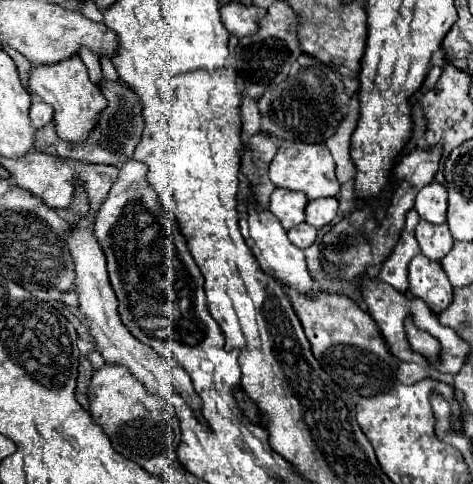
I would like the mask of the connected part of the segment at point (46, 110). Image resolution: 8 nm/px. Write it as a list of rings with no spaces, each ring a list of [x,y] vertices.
[[[34,100],[30,106],[30,120],[34,128],[42,128],[48,122],[52,122],[52,108],[50,104],[42,102],[42,100]]]

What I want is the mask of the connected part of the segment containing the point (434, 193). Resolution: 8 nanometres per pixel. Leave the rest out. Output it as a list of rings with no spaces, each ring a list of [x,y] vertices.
[[[438,182],[428,184],[416,196],[416,210],[418,210],[420,218],[430,224],[444,224],[446,208],[448,208],[448,192]]]

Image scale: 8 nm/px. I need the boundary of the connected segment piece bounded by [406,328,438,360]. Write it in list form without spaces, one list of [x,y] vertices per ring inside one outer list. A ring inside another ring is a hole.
[[[406,328],[410,332],[410,346],[424,356],[430,356],[430,360],[438,358],[438,342],[432,336],[426,336],[426,332],[418,332],[418,328]]]

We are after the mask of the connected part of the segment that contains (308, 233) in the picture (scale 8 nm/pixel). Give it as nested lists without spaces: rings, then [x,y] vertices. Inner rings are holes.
[[[298,224],[298,228],[292,228],[292,230],[288,230],[288,238],[290,238],[290,242],[294,244],[294,246],[298,246],[298,248],[308,248],[308,246],[312,246],[314,244],[314,240],[316,240],[316,236],[318,236],[318,230],[316,228],[310,228],[310,224]]]

